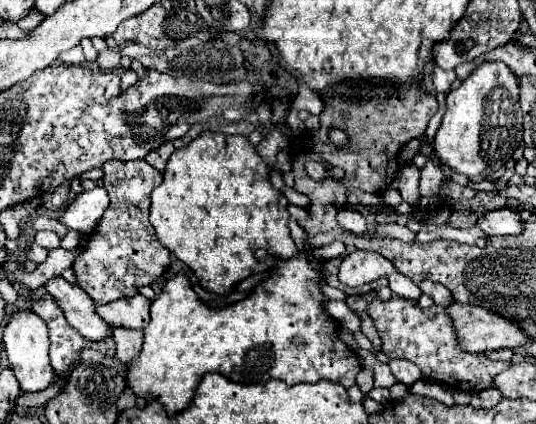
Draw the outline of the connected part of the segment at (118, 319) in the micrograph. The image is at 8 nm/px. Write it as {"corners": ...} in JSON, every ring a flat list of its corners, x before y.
{"corners":[[143,295,121,297,107,305,97,303,95,311,103,321,115,327,121,325,129,329,145,329,145,325,149,323,149,301]]}

